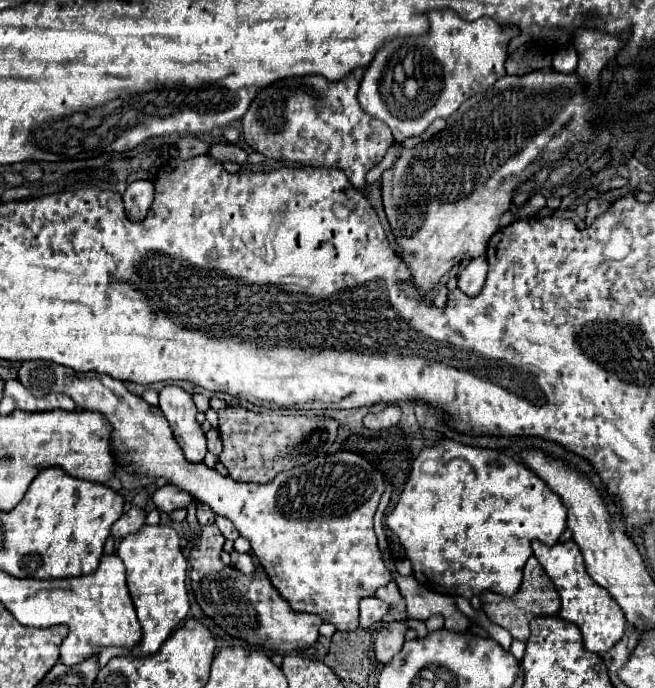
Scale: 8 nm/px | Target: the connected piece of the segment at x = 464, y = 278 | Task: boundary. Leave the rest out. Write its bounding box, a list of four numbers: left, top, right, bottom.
[457,255,487,297]

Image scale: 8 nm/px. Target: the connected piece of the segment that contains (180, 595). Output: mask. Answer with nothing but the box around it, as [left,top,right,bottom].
[99,525,189,667]

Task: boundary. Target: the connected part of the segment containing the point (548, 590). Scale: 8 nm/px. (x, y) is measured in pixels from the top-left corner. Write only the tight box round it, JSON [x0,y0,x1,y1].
[481,555,561,641]

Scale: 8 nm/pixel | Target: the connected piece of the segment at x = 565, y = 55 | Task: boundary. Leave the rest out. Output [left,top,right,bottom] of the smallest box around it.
[553,47,577,75]

